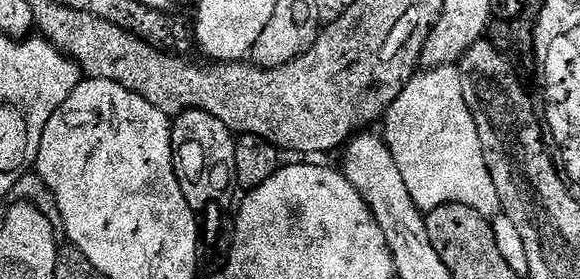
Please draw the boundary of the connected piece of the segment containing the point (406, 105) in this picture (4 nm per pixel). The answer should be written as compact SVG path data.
M440 67L438 70L418 73L401 92L398 100L387 109L382 126L381 137L387 143L387 148L401 172L401 180L420 212L458 204L476 210L488 220L494 219L500 213L497 188L493 188L493 180L489 176L489 168L481 152L477 124L465 104L463 75L458 69Z

